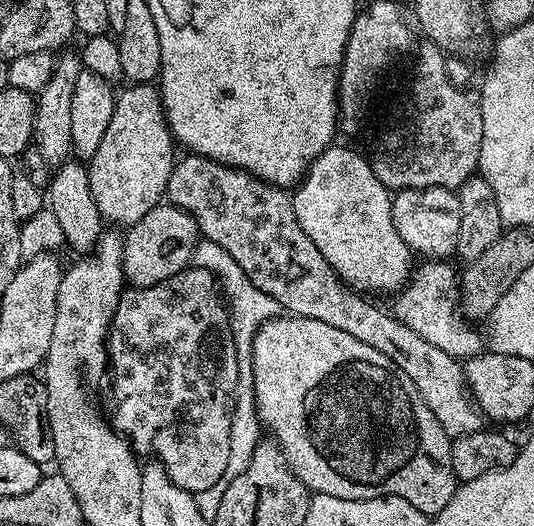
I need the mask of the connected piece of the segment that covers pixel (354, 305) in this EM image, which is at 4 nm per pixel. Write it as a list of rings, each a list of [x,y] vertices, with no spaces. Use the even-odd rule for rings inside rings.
[[[188,153],[183,157],[185,159],[175,160],[168,178],[167,202],[190,213],[190,217],[194,217],[198,225],[201,236],[214,241],[214,245],[222,245],[222,249],[226,249],[226,253],[230,253],[230,257],[238,261],[242,273],[246,273],[246,277],[250,277],[250,281],[254,281],[254,285],[262,289],[262,293],[274,297],[274,301],[278,301],[285,312],[326,321],[326,325],[334,325],[342,329],[342,333],[350,333],[350,337],[358,337],[358,341],[366,341],[370,349],[378,349],[378,353],[390,357],[390,361],[394,361],[397,369],[406,373],[410,381],[414,381],[414,389],[418,389],[422,401],[426,401],[430,413],[438,417],[438,425],[446,429],[448,436],[455,437],[481,430],[480,408],[476,406],[468,390],[468,384],[464,382],[464,370],[456,356],[442,353],[438,345],[430,345],[426,337],[418,337],[414,329],[398,321],[391,310],[384,308],[383,311],[382,308],[375,307],[368,300],[371,298],[349,287],[329,265],[326,257],[318,253],[314,241],[310,241],[310,237],[302,233],[302,225],[298,225],[298,217],[294,217],[291,194],[285,188],[274,187],[254,177],[249,171],[227,167],[224,163],[214,161],[205,155]]]

